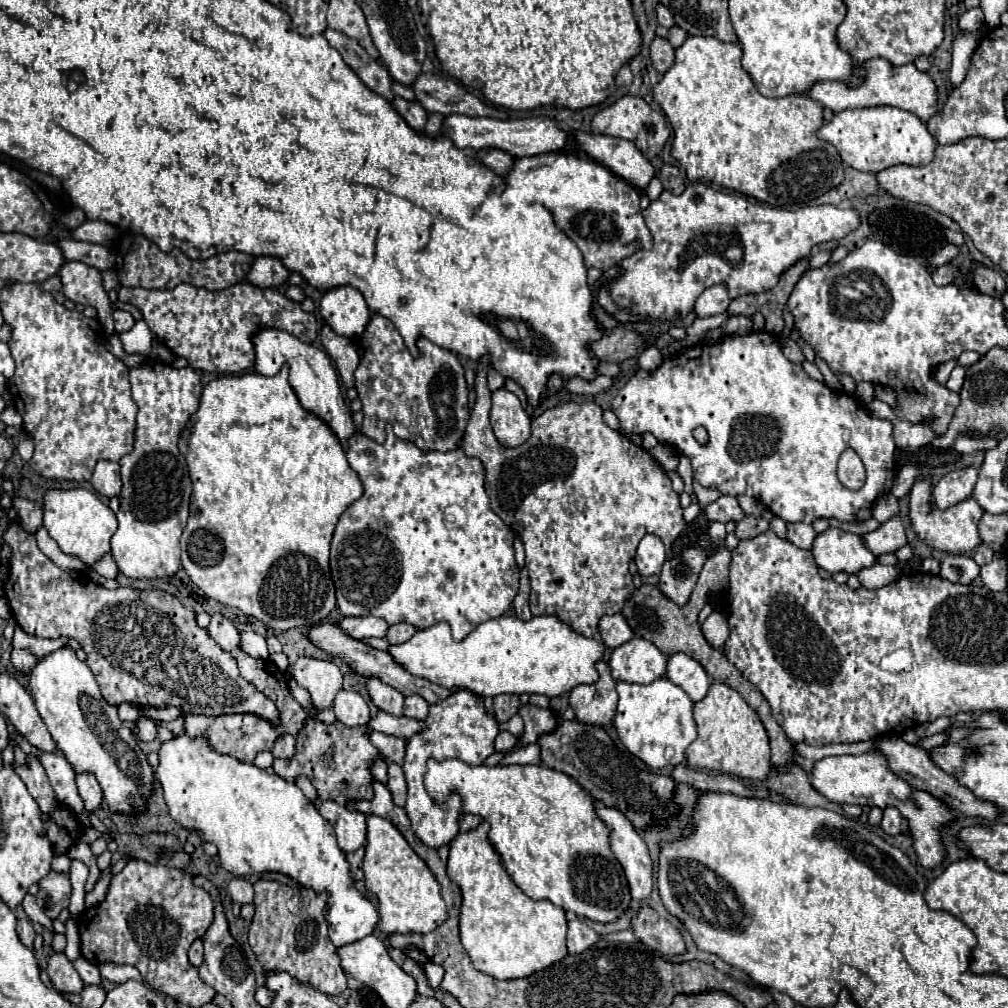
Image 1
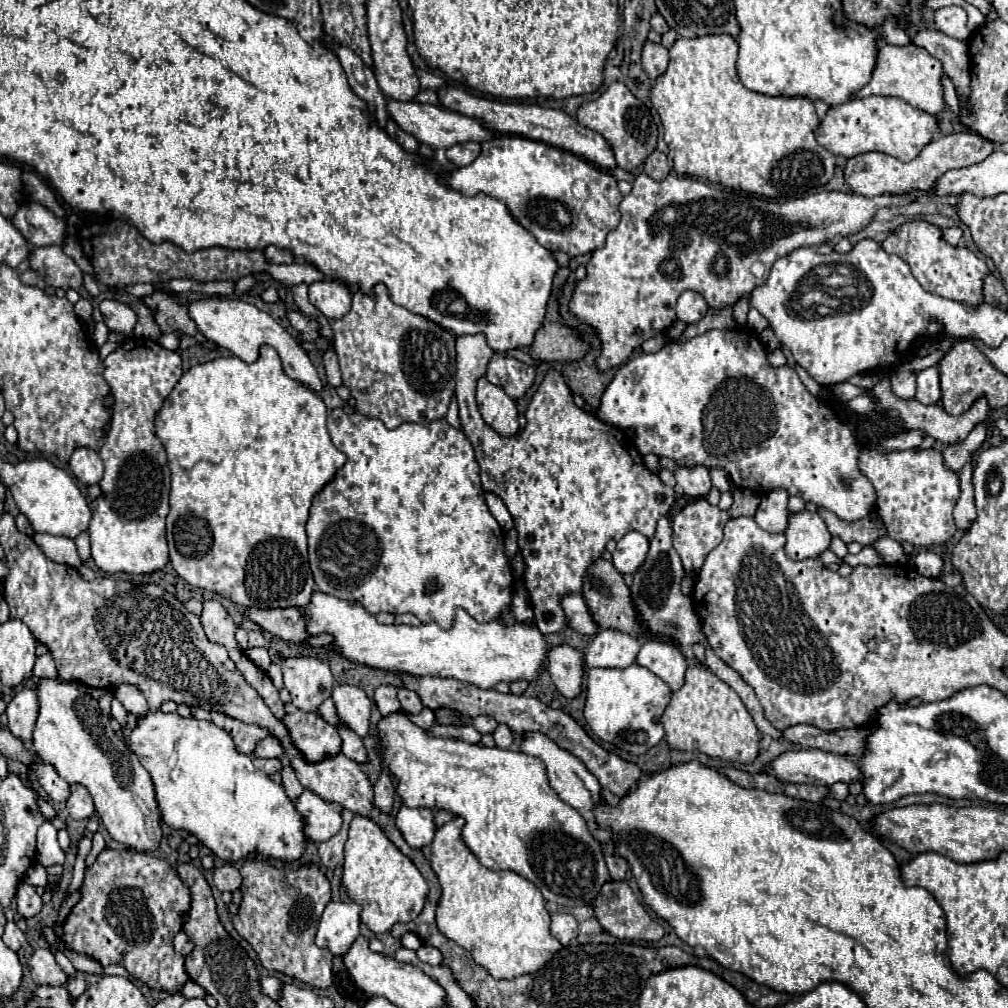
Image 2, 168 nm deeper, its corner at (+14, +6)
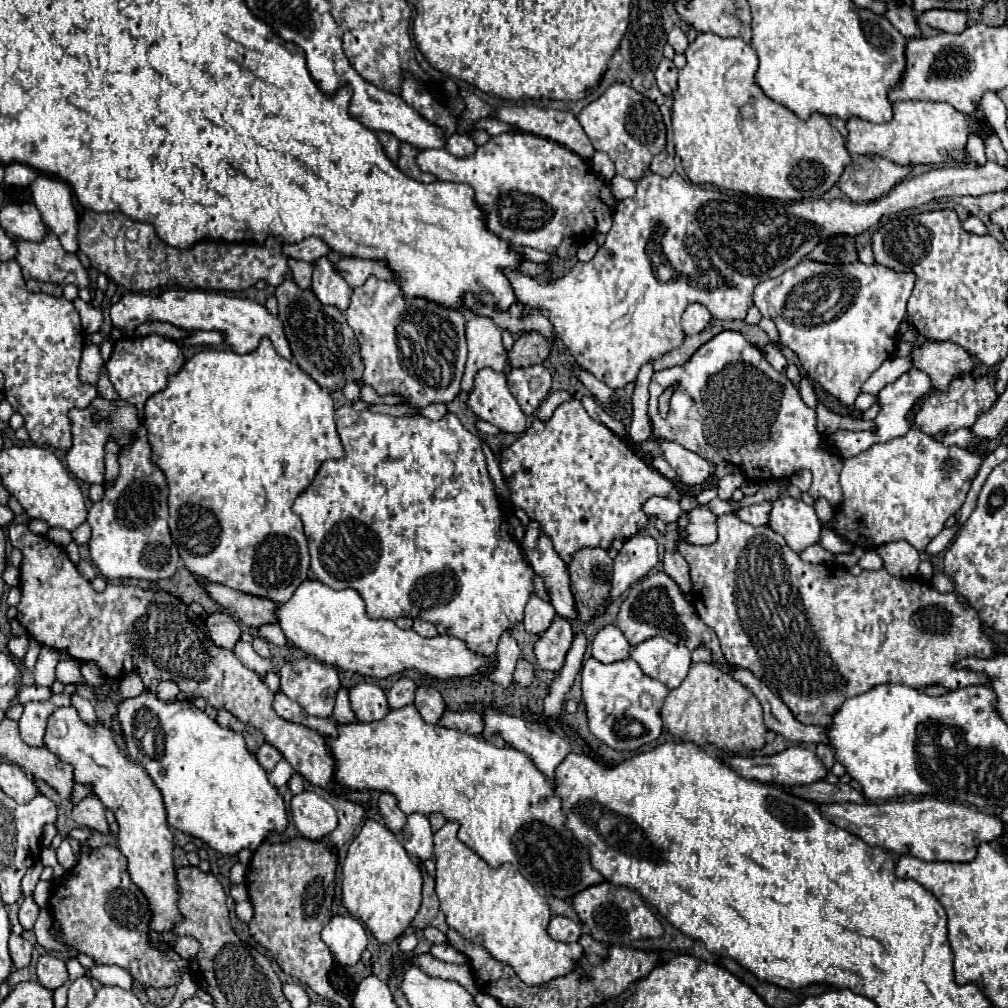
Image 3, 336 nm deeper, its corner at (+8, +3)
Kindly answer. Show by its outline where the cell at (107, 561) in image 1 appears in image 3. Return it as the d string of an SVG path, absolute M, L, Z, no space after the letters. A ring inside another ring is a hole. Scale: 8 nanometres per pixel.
M83 522L79 528L75 528L75 532L71 532L73 534L73 540L77 542L77 544L87 544L89 542L89 538L91 538L91 528L89 528L89 524L87 522Z

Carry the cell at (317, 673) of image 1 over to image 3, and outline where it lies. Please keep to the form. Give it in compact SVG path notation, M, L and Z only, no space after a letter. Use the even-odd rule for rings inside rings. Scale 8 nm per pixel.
M311 658L291 660L281 666L279 678L281 678L281 692L287 694L291 700L295 700L307 714L331 718L333 706L335 706L335 696L339 690L339 676L337 676L335 668L331 668L319 660L311 660Z

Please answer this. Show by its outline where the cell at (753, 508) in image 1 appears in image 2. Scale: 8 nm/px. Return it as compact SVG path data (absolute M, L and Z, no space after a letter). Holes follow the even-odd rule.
M711 469L709 473L711 473L711 481L713 481L713 487L715 487L715 489L719 489L721 493L731 491L733 483L731 483L731 477L729 477L725 471L721 471L721 469Z

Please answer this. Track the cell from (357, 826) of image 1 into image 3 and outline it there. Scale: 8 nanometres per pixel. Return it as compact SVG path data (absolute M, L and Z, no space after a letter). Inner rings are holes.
M303 790L291 798L291 820L301 836L309 840L323 840L337 826L333 806L311 790Z

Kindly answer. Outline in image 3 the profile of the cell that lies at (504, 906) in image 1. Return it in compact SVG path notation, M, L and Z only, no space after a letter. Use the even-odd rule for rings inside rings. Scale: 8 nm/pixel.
M445 822L433 840L437 862L435 890L441 912L453 930L469 942L483 946L495 960L513 966L527 986L547 984L575 968L577 960L583 958L581 944L557 942L547 934L549 904L513 864L501 864L499 870L491 868L457 838L457 822Z

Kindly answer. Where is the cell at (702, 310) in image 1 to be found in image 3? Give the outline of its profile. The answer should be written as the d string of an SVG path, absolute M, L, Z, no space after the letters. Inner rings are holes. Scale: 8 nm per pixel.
M689 304L687 310L683 312L683 332L687 336L699 334L711 320L709 310L703 304Z

